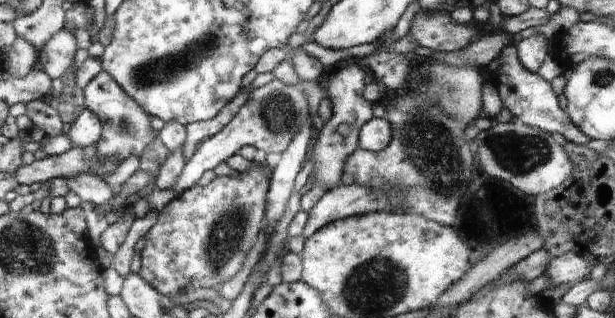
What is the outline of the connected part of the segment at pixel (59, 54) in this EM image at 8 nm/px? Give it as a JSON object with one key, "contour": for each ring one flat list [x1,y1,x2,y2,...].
{"contour":[[63,28,41,48,34,68,44,71,51,79,61,78,73,64,78,48,74,35]]}

